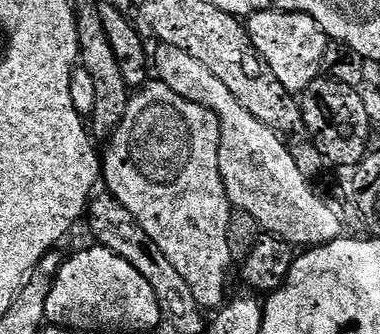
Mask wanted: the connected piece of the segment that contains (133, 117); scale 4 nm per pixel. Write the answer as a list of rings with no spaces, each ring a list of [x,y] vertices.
[[[152,78],[129,95],[126,112],[122,114],[122,120],[118,122],[118,126],[108,137],[106,147],[108,149],[103,149],[102,152],[103,187],[111,192],[115,200],[122,202],[122,206],[126,206],[126,210],[130,210],[130,214],[134,214],[138,226],[142,226],[142,230],[146,230],[146,234],[150,234],[150,238],[154,238],[158,250],[162,250],[162,254],[166,254],[166,258],[174,265],[174,270],[178,270],[178,274],[182,274],[182,278],[186,278],[190,290],[194,290],[194,298],[198,298],[201,309],[219,309],[226,300],[224,287],[228,284],[228,267],[233,267],[234,264],[232,251],[226,238],[226,230],[230,226],[230,214],[234,209],[228,202],[228,195],[220,173],[220,120],[208,108],[182,98],[182,94],[174,94],[174,90],[170,90],[170,86],[166,86],[158,78]]]

